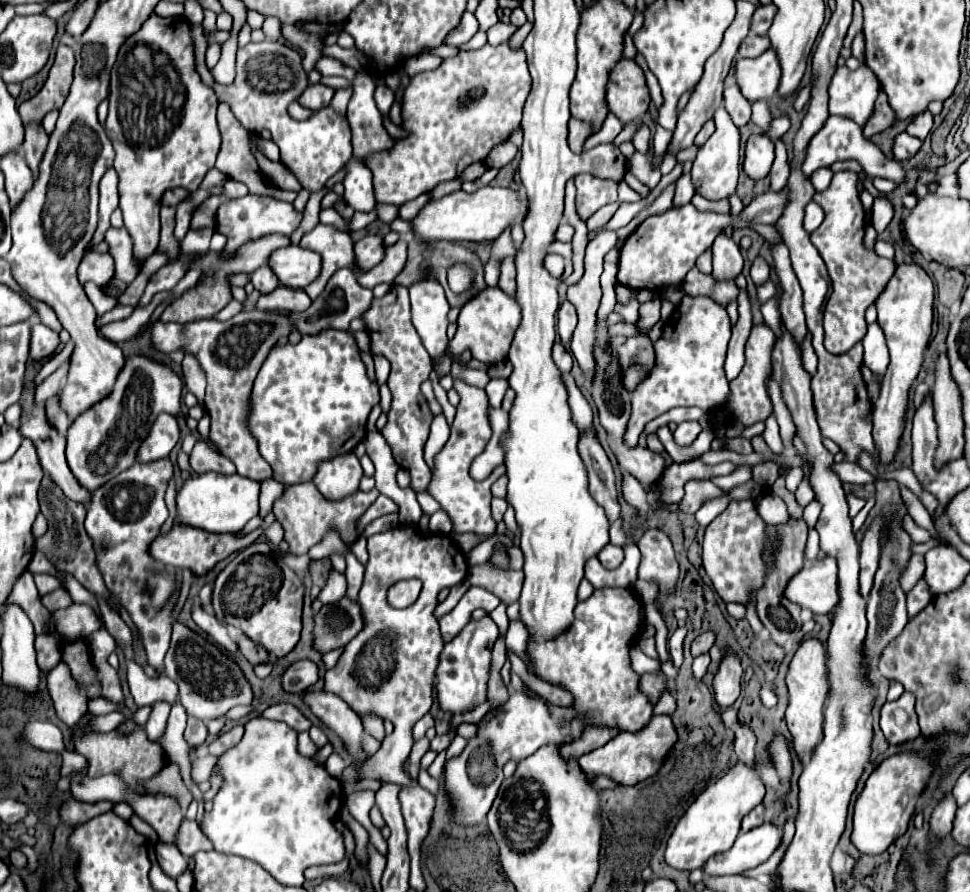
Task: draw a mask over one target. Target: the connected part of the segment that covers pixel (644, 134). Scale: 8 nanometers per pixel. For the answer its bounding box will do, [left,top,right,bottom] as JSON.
[634,124,650,154]

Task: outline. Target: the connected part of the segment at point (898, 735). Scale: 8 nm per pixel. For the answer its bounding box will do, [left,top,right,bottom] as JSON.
[880,692,920,746]

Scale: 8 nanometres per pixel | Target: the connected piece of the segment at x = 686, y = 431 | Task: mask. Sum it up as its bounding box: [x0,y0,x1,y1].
[674,420,702,446]

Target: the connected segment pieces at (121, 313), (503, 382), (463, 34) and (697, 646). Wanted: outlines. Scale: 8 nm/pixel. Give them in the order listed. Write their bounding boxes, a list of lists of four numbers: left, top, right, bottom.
[[96,304,134,326],[485,378,509,408],[446,12,478,48],[692,632,716,658]]

